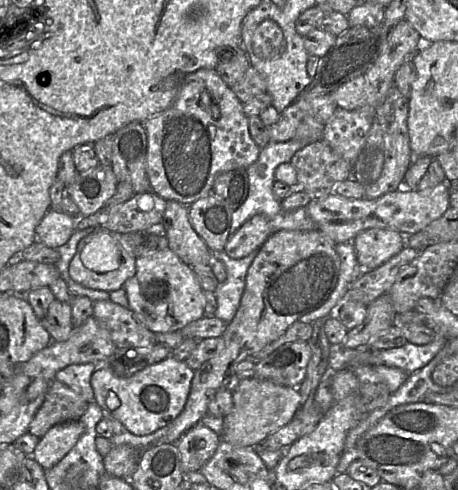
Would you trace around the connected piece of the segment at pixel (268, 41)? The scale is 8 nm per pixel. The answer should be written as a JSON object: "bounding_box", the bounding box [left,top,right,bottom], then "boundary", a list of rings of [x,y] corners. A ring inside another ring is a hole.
{"bounding_box":[252,19,286,60],"boundary":[[[266,19],[255,29],[252,36],[253,54],[264,60],[279,57],[286,50],[286,41],[280,26]]]}

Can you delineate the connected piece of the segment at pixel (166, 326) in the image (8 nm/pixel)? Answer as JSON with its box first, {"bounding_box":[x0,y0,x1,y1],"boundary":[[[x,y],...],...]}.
{"bounding_box":[123,249,204,333],"boundary":[[[156,249],[136,257],[134,276],[123,288],[129,307],[146,327],[154,333],[181,330],[187,324],[204,317],[203,290],[190,266],[171,249]]]}

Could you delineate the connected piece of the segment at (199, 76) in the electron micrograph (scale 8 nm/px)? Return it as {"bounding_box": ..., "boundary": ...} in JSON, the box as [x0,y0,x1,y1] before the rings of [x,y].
{"bounding_box":[143,69,261,206],"boundary":[[[200,69],[186,75],[173,104],[143,124],[147,135],[146,172],[150,189],[166,201],[177,201],[185,206],[212,193],[217,175],[237,168],[247,168],[257,160],[261,151],[250,135],[248,117],[243,111],[242,102],[215,69]]]}

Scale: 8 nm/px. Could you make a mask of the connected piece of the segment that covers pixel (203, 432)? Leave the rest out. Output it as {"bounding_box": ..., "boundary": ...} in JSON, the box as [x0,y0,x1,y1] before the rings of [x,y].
{"bounding_box":[176,423,220,473],"boundary":[[[202,423],[189,429],[176,442],[183,473],[200,471],[200,468],[215,453],[219,442],[220,435]]]}

